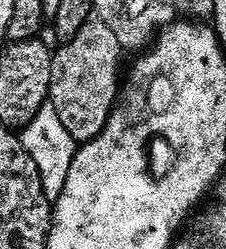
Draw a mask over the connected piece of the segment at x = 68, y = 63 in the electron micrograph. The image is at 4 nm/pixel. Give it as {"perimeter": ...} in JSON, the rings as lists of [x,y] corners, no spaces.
{"perimeter":[[[101,19],[90,20],[80,35],[65,42],[61,48],[56,53],[52,103],[75,139],[82,143],[92,141],[104,131],[119,100],[124,50],[114,28]]]}

